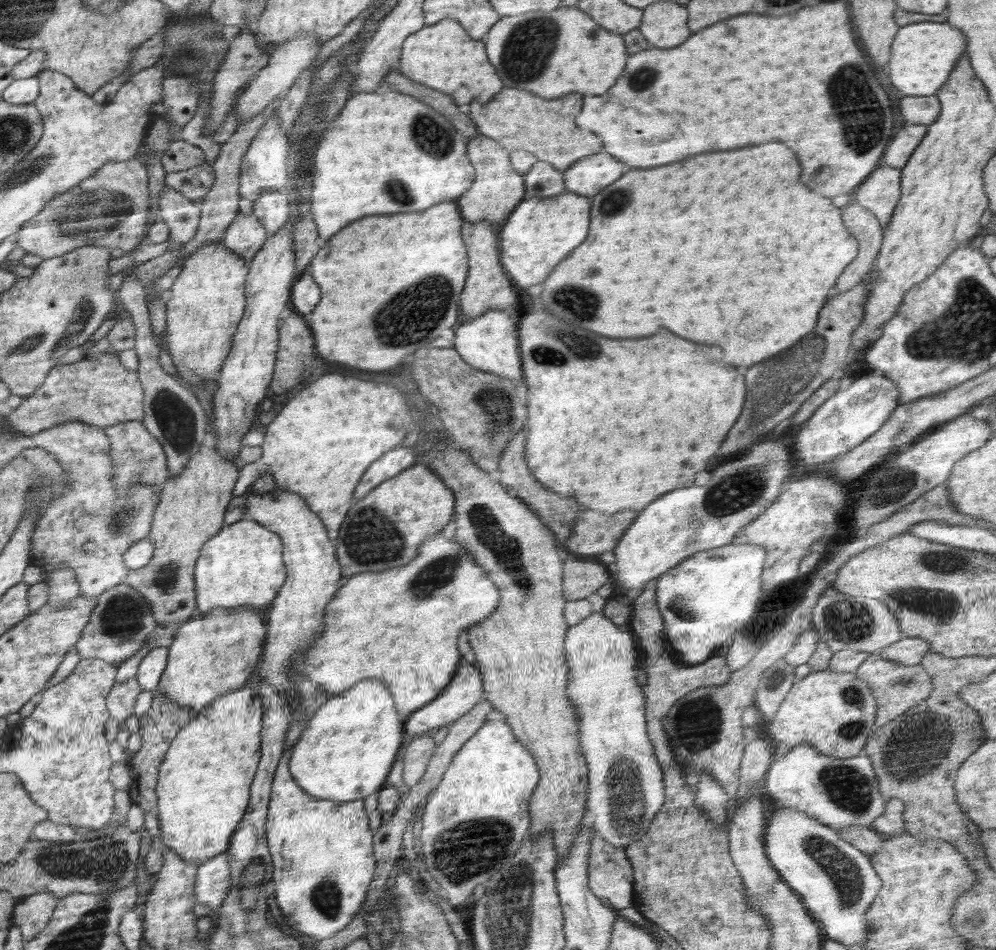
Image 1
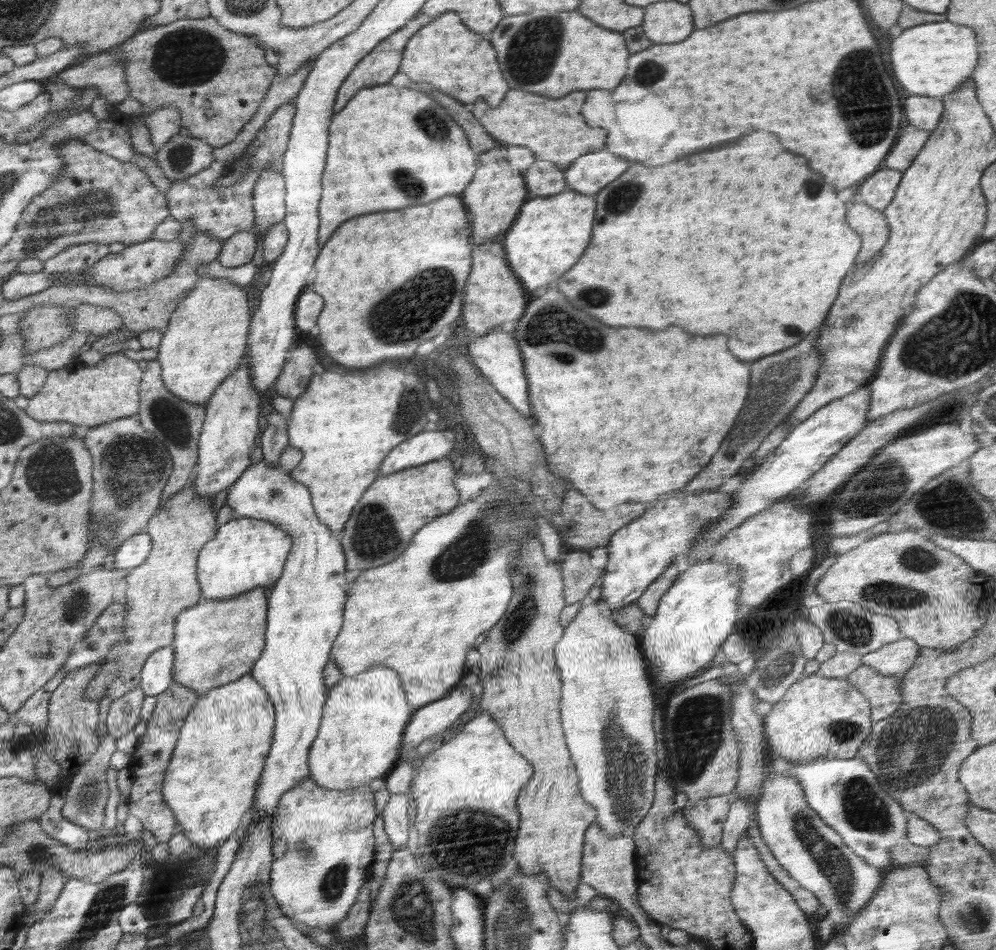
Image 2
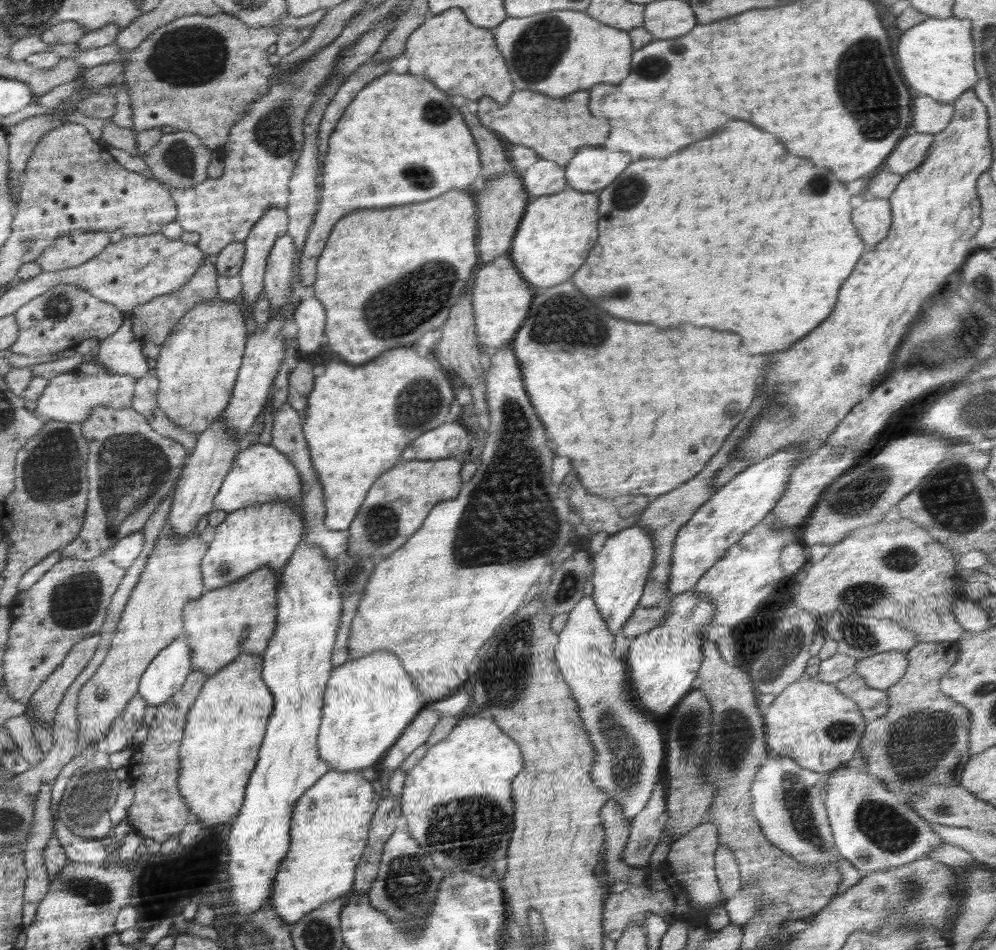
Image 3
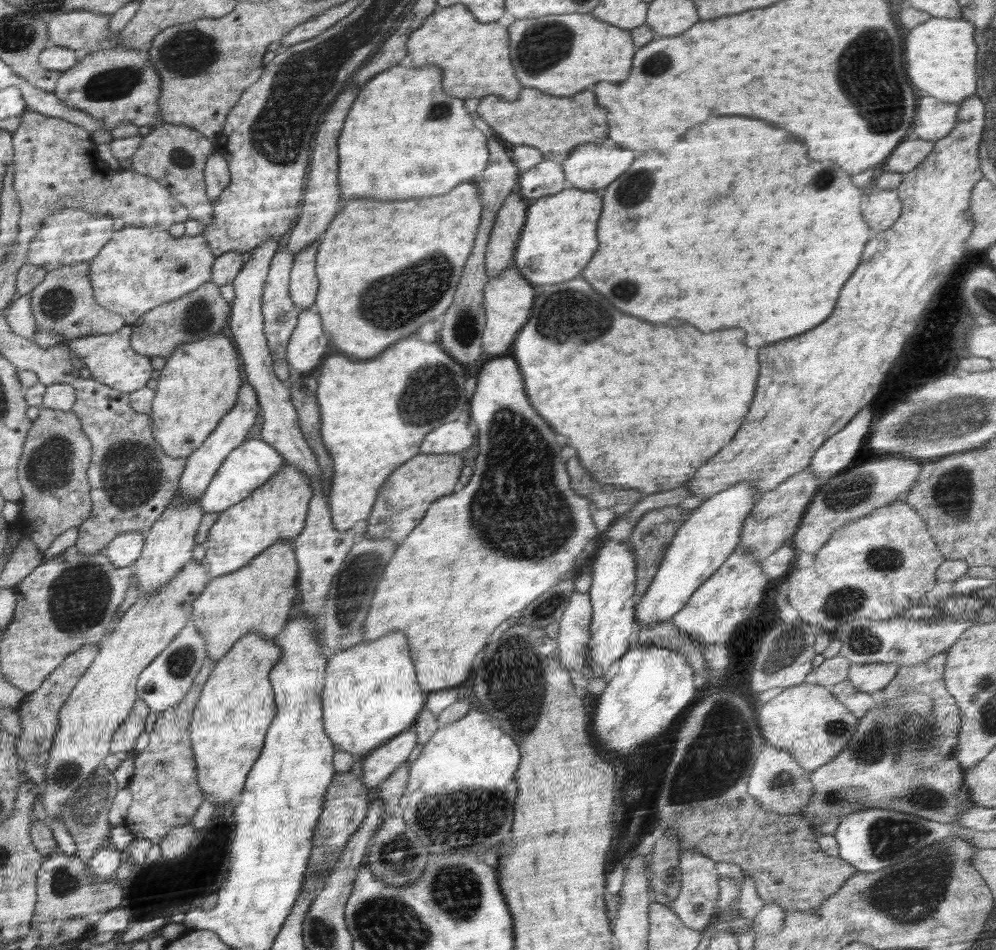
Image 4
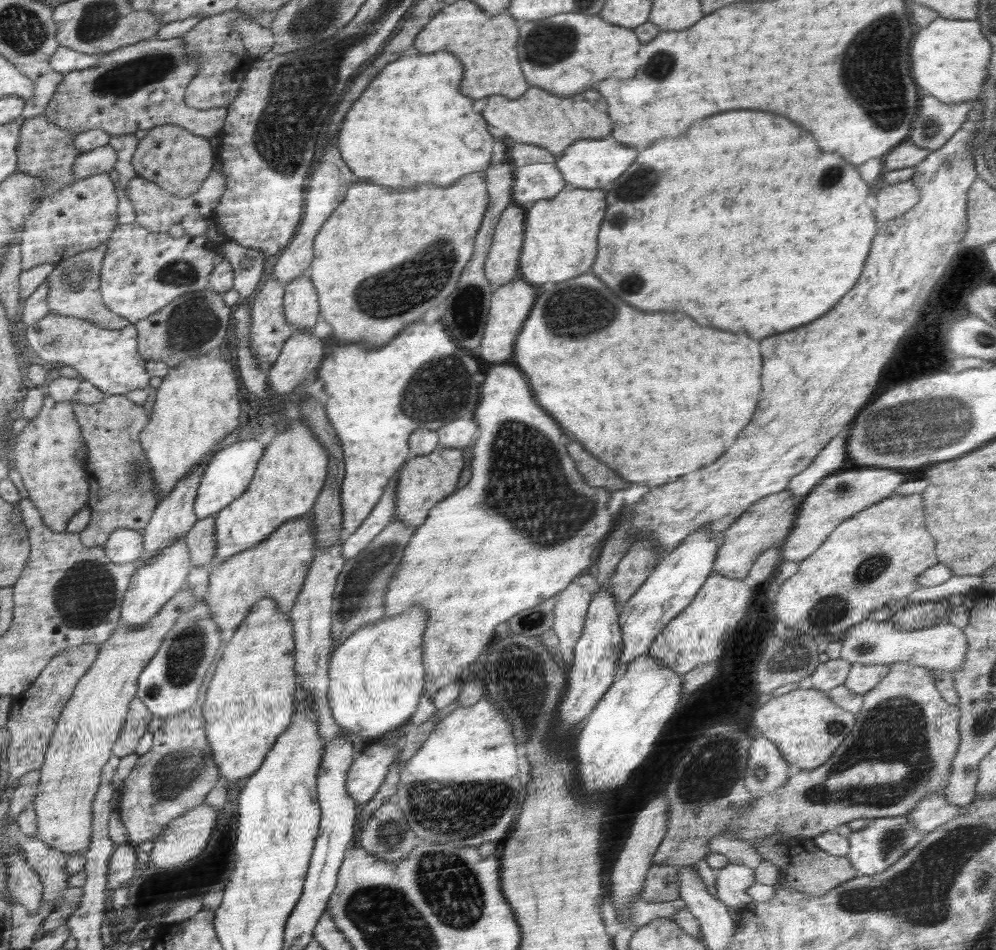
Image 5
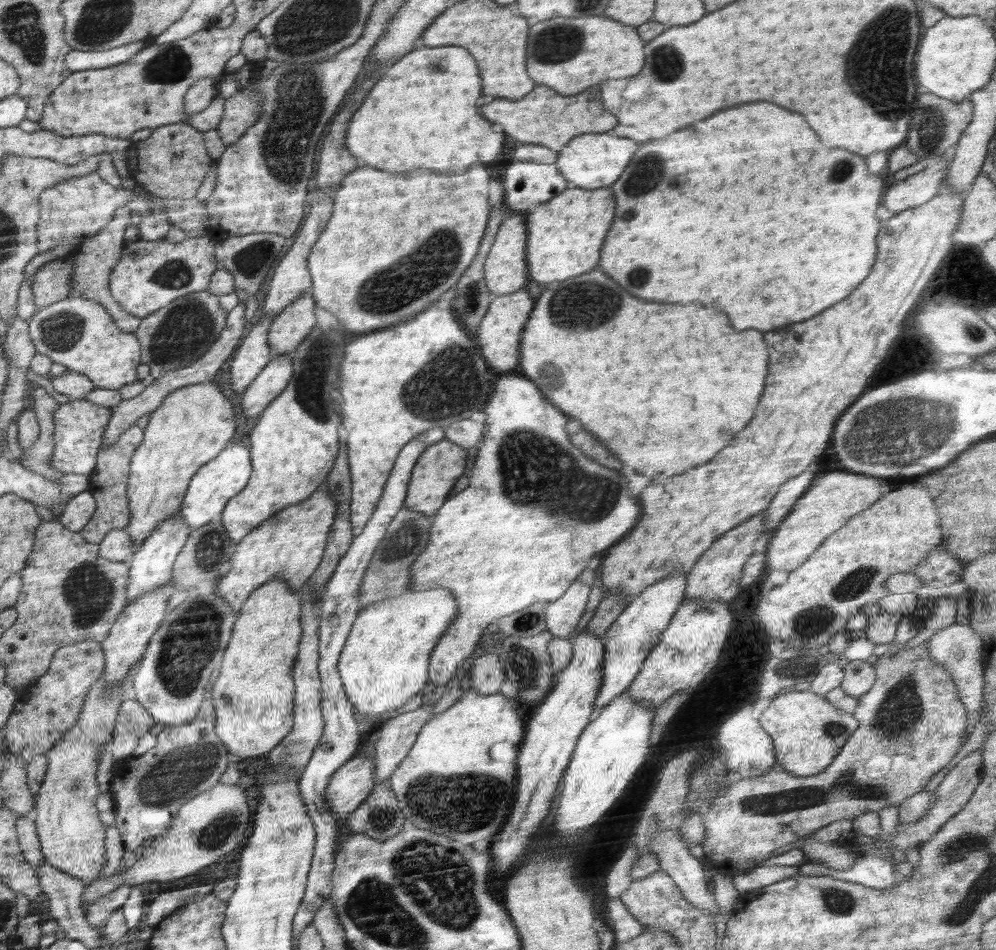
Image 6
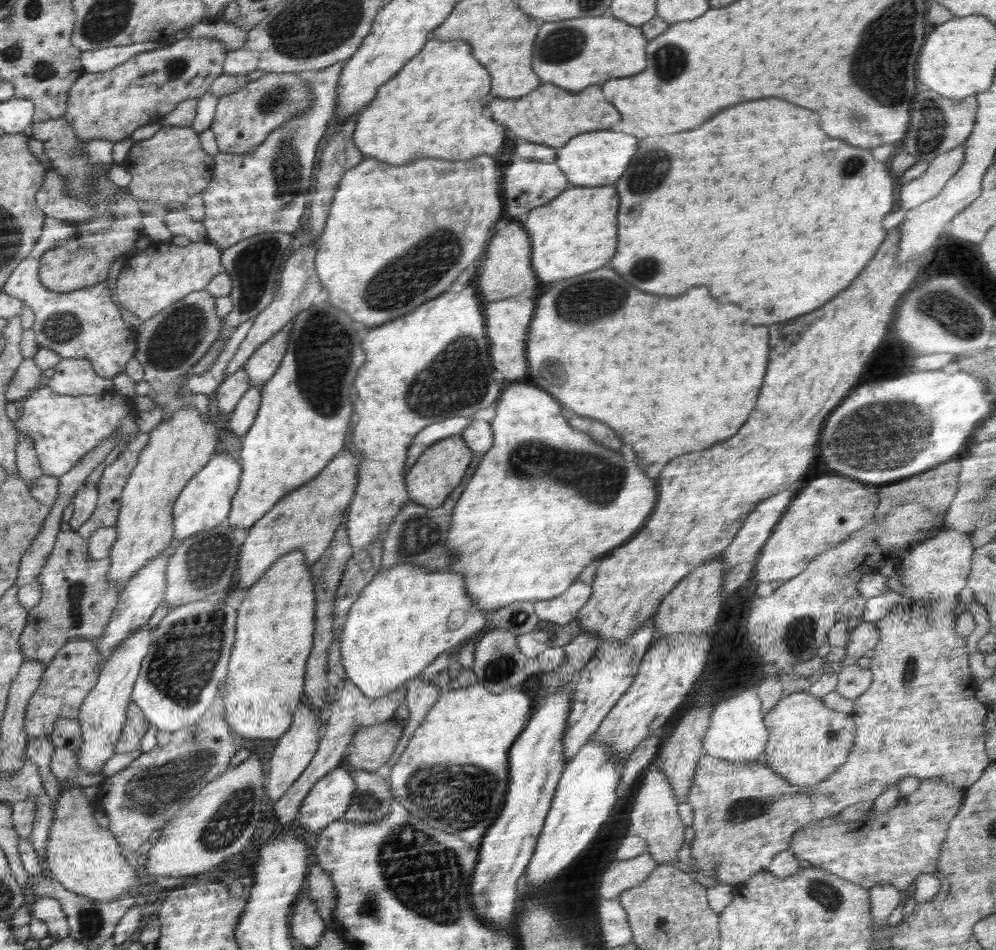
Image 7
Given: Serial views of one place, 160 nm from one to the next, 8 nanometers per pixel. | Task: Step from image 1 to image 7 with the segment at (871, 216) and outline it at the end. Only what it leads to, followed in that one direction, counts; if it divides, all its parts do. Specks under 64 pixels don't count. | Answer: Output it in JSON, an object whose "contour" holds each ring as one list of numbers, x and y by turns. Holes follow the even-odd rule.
{"contour":[[961,144,945,154,938,156,928,165,928,169,902,186,898,194,898,208,910,210,923,202,932,200,944,185,954,176,964,159,965,146]]}

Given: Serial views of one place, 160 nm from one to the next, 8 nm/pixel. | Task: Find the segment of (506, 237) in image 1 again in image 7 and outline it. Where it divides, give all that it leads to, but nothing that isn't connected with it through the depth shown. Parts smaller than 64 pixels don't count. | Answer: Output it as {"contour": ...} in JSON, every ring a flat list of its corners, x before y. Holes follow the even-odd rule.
{"contour":[[615,185,570,186,556,200,526,214,521,225,530,237,531,265,537,278,554,282,602,268,616,254,618,204]]}

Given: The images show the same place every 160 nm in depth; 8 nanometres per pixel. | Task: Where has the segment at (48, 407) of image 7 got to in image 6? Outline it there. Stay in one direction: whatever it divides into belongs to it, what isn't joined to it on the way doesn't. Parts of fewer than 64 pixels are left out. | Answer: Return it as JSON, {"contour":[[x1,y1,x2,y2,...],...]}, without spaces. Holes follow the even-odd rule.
{"contour":[[75,399,68,404,58,403,54,422,55,450,51,465,65,473,88,475,98,460,99,449,103,441,103,435,109,424,113,408,96,405,83,399]]}

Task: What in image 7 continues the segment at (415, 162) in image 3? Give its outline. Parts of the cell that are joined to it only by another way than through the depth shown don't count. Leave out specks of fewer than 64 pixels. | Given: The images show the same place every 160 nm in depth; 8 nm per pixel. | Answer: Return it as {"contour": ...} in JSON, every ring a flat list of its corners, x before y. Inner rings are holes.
{"contour":[[430,38,422,52,412,57,399,72,358,115,353,141,365,157,388,164,408,164,420,158,470,160,478,154,492,156,502,146,502,124,480,114,484,110,480,100,490,90,490,74,476,62,468,42],[292,321,284,325,274,337,263,342,256,349,254,356,246,363,244,370,246,370,246,376,248,376,249,388,254,388,254,385,262,386,268,383,274,373,278,371,288,348,292,327]]}

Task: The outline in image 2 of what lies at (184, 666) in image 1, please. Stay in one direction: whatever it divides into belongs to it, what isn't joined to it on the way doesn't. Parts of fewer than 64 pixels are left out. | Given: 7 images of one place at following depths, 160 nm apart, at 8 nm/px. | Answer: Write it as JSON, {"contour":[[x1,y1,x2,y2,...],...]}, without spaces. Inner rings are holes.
{"contour":[[253,588,247,590,234,598,213,598,212,600,202,600,200,604,191,606,179,614,175,622,175,640,171,644,175,649,174,682,186,688,195,690,200,696,211,692,224,684,230,684,248,674,255,666,256,660,261,657,264,650,264,630,266,626,266,590,264,588]]}

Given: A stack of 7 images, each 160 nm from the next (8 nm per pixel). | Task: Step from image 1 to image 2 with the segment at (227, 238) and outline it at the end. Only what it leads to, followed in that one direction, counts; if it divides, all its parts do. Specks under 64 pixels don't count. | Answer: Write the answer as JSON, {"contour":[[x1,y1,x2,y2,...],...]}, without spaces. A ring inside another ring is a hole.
{"contour":[[242,231,233,234,228,240,223,242,222,252,218,254,220,264,226,268,236,268,252,261,256,252,256,237,252,231]]}

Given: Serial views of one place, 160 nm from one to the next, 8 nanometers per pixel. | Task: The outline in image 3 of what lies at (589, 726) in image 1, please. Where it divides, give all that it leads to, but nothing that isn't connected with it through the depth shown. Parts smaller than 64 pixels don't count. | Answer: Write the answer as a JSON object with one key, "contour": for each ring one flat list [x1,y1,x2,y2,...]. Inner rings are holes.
{"contour":[[584,596,568,613,567,623,558,633,554,655,555,663,562,672,564,682,570,687,571,697,577,702,580,720,587,732,587,740,591,742,595,750,589,777,600,790,609,796,608,799,611,798,621,806,624,818,631,821,646,806,658,782,658,774,660,774,660,766,664,758,664,746,662,746,662,738,654,722,656,718,641,711,631,695,632,688,630,685,627,686,627,676,629,676,627,662,624,656,614,655,615,638,612,635,607,622,595,605,595,600,590,596]]}

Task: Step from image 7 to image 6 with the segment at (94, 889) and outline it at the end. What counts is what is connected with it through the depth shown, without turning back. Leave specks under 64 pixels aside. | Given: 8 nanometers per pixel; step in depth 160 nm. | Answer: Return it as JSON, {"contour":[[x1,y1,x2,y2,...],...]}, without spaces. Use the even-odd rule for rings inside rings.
{"contour":[[139,661,132,666,127,677,116,683,111,689,109,682,105,681,103,673,99,676,100,682,92,688,92,694,88,695,88,702,84,702,84,710,80,709,80,720,60,737,51,748,52,754,48,757,48,768,43,784,37,793,37,801,32,810,36,830,39,835,41,852,45,863,58,870,62,870,68,876,74,876,82,882,82,886,90,886,98,882,98,872,105,865,104,858,104,826,98,820,96,810,96,798,101,794,96,782,96,772,99,772,98,756,100,748,113,737,116,719,119,715,121,696,124,692,124,684,132,682,139,672]]}

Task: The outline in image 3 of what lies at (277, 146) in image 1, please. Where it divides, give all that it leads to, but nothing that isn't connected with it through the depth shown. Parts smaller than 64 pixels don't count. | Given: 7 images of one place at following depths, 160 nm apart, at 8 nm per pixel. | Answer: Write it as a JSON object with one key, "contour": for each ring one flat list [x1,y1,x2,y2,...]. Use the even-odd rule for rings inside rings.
{"contour":[[268,209,251,229,250,236,243,240,245,259,239,275,242,279,241,295,238,299,252,306,263,289,268,266,268,255,275,242,287,232,290,221,284,209]]}

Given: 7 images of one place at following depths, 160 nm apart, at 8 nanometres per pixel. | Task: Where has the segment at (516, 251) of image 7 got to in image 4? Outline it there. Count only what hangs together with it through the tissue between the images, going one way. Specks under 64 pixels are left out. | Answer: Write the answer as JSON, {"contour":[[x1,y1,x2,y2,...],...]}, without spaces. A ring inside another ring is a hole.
{"contour":[[516,185,503,200,490,232,485,250,485,271,489,277,496,276,512,266,513,254,522,232,527,213,526,199]]}

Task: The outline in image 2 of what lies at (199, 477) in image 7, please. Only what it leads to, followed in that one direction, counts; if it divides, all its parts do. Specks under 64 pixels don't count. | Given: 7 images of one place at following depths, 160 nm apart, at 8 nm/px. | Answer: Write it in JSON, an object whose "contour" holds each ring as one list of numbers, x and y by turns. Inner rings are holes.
{"contour":[[263,460,254,463,228,490,226,506,234,509,236,519,249,516,271,522,290,534,294,544,282,576,270,587,267,648,251,672,256,682,272,694,271,701,276,702,276,746,271,746,272,754,267,754,256,799,245,823,220,846,214,871,222,876,235,864,236,854,240,854,240,846,248,842,246,837,251,830,266,815,274,820,283,794,309,778,308,753,317,737,323,706,327,702,326,666,343,628,350,589,342,543,326,523,320,522,307,486,296,482,286,469,267,466]]}

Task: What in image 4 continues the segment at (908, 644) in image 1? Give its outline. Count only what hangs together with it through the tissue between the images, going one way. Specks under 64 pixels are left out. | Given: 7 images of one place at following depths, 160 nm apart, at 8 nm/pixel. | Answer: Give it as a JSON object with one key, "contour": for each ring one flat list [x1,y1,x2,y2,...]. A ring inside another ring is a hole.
{"contour":[[851,663,847,679,856,690,873,693,882,690,896,676,899,666,894,663]]}

